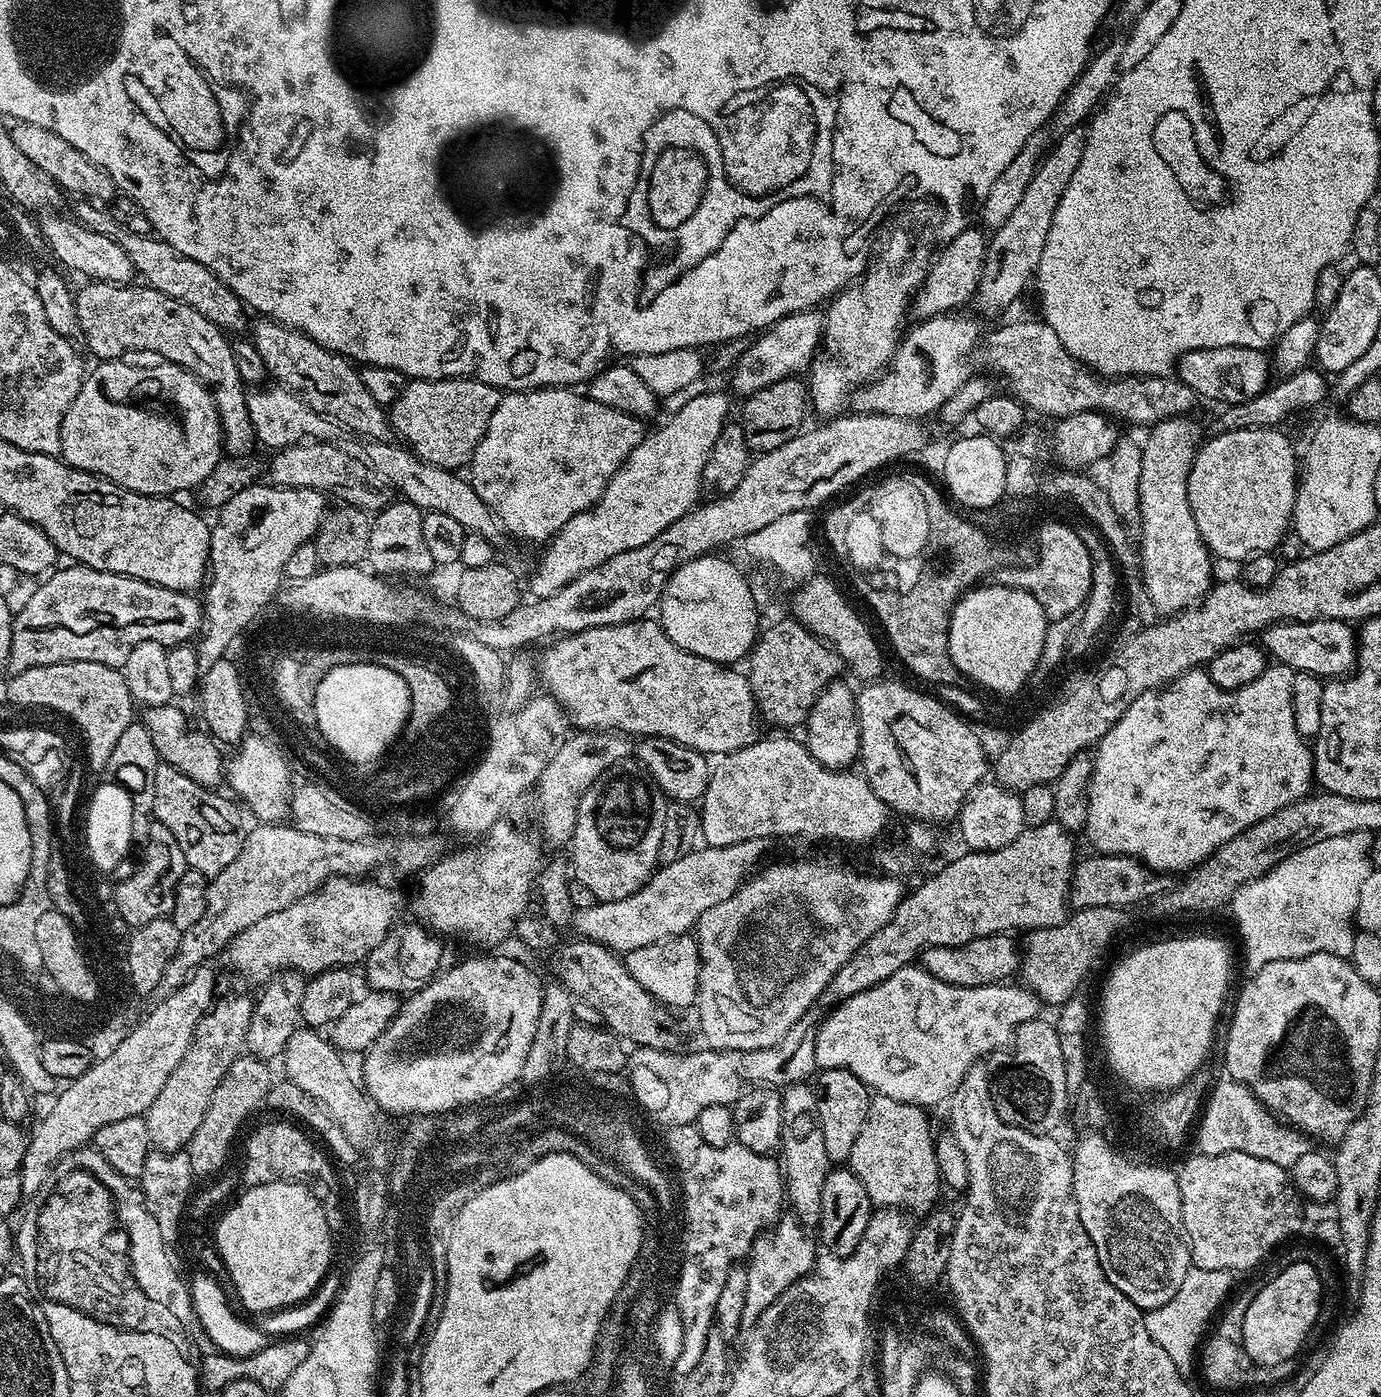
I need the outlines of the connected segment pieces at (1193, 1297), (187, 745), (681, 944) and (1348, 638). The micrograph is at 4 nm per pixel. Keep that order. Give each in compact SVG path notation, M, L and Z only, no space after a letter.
M1193 1266L1189 1268L1186 1278L1182 1278L1182 1286L1178 1286L1178 1294L1174 1294L1170 1302L1144 1312L1146 1330L1150 1330L1150 1338L1154 1338L1154 1342L1158 1342L1162 1350L1166 1350L1166 1354L1170 1354L1170 1362L1174 1362L1174 1366L1178 1366L1181 1372L1188 1374L1191 1373L1191 1368L1194 1368L1198 1349L1214 1317L1221 1311L1222 1305L1233 1291L1232 1280L1233 1273L1228 1270L1206 1270Z
M175 703L144 708L142 723L150 730L150 738L154 738L154 746L158 750L161 761L186 774L186 778L194 778L202 786L216 790L226 780L226 756L223 756L221 745L213 740L207 731L199 727L192 728L188 716Z
M691 935L670 937L659 944L642 946L627 953L626 963L630 978L642 986L655 1000L669 1009L691 1009L696 1002L696 991L700 981L700 947Z
M1343 620L1271 624L1262 633L1262 647L1275 663L1290 666L1293 672L1313 672L1321 678L1343 678L1355 669L1358 636L1353 625Z

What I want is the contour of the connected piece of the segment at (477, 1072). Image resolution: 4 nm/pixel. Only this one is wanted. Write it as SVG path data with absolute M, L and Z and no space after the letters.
M492 954L476 955L480 956L466 961L465 964L458 965L457 968L450 969L451 967L449 967L447 970L441 971L435 980L431 980L426 986L422 986L422 990L411 993L401 1003L398 1014L390 1022L390 1026L386 1026L384 1033L370 1045L367 1052L363 1053L363 1091L371 1097L372 1103L381 1113L393 1112L396 1116L402 1116L401 1118L449 1114L457 1110L467 1109L469 1106L483 1105L485 1102L496 1098L499 1092L500 1094L503 1093L510 1083L517 1083L521 1079L523 1062L526 1061L526 1054L530 1051L530 1044L534 1039L534 1030L538 1024L539 1008L542 1006L542 980L539 980L520 960L511 960L508 956L500 956L495 960Z

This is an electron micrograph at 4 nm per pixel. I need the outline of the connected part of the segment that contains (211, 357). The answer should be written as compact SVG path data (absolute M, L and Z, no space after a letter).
M103 282L85 283L81 292L75 293L76 309L78 310L78 322L82 326L83 343L88 343L88 348L97 357L97 361L119 360L124 352L153 352L160 356L161 361L177 364L188 371L193 372L205 385L214 387L216 409L220 415L220 430L222 433L222 448L229 457L244 458L249 455L252 447L257 447L256 431L250 422L250 410L248 409L248 392L246 385L238 374L238 366L234 362L232 345L229 337L220 331L214 322L202 318L198 310L190 310L182 302L162 294L158 290L141 286L139 283L130 284L105 284Z

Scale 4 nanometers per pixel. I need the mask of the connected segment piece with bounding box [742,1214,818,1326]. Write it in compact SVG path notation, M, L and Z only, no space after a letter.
M791 1214L781 1215L780 1219L772 1225L771 1229L765 1231L756 1245L752 1248L750 1261L747 1263L748 1281L746 1282L746 1302L742 1310L744 1324L751 1326L773 1302L776 1301L791 1284L798 1282L807 1273L811 1272L813 1264L816 1263L818 1255L818 1244L815 1239L808 1237L809 1229L801 1224L795 1216Z

